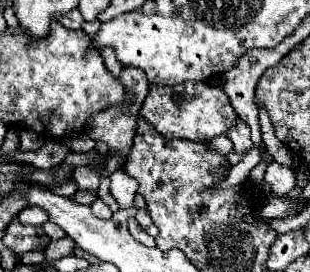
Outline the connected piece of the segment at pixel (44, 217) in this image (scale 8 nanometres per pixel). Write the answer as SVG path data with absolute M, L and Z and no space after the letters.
M26 207L24 211L18 213L18 219L24 223L24 225L44 225L48 221L48 211L44 211L42 207Z

